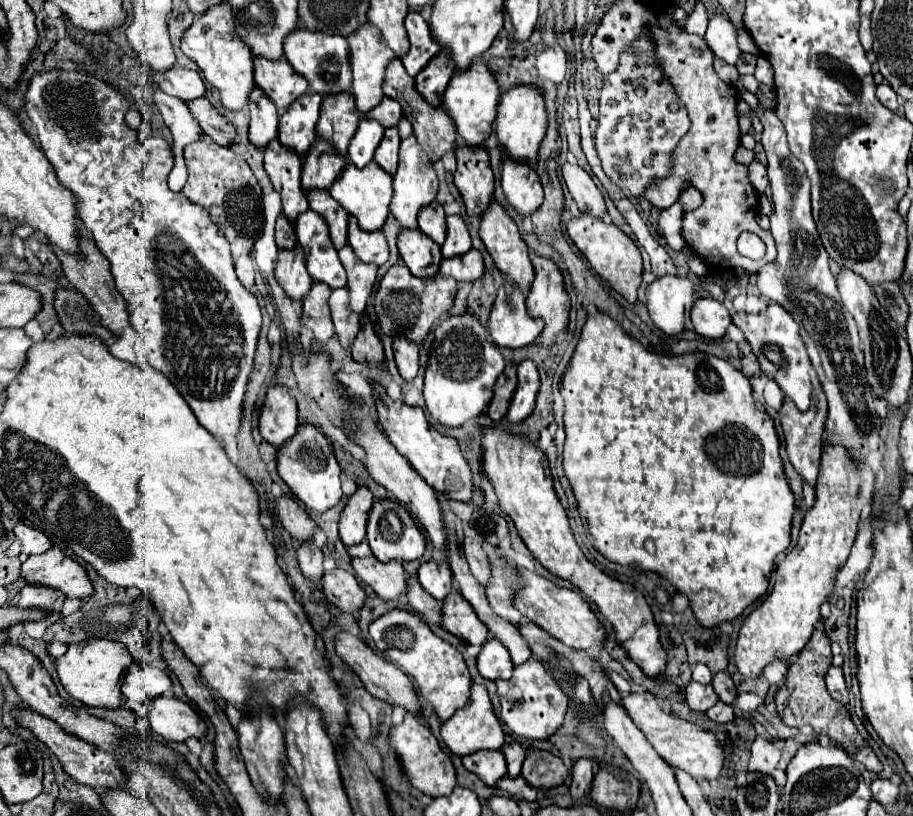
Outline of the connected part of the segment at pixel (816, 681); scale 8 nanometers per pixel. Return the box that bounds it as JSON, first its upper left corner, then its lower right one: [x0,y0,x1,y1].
[775,631,883,774]

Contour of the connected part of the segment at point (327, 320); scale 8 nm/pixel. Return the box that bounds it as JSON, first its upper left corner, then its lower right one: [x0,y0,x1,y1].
[301,283,333,343]

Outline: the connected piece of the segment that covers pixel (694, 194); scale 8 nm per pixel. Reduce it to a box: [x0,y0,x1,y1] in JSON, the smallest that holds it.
[679,187,703,213]

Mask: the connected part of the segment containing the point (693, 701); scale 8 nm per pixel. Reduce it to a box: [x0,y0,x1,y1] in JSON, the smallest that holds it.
[685,681,719,711]

